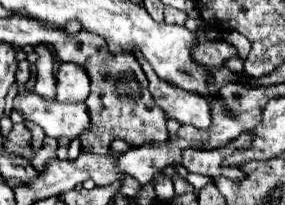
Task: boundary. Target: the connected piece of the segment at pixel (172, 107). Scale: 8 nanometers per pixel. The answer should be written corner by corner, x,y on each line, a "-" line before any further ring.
136,53
136,57
142,63
142,69
150,81
152,97
168,117
180,121
182,125
210,127
210,103
206,97
194,91
184,91
172,83
166,83
148,67
148,63
144,63
140,53

